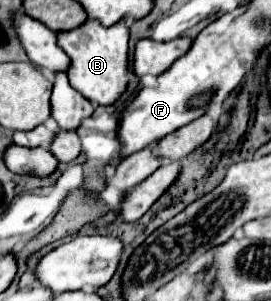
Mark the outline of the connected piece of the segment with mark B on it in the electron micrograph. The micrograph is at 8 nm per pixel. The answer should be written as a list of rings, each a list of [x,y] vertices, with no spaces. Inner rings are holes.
[[[87,19],[81,27],[77,27],[77,31],[57,33],[57,45],[71,59],[69,83],[95,105],[111,105],[125,91],[125,85],[131,75],[127,67],[127,49],[129,49],[127,43],[129,43],[129,27],[125,19],[113,27],[97,23],[97,19]]]

